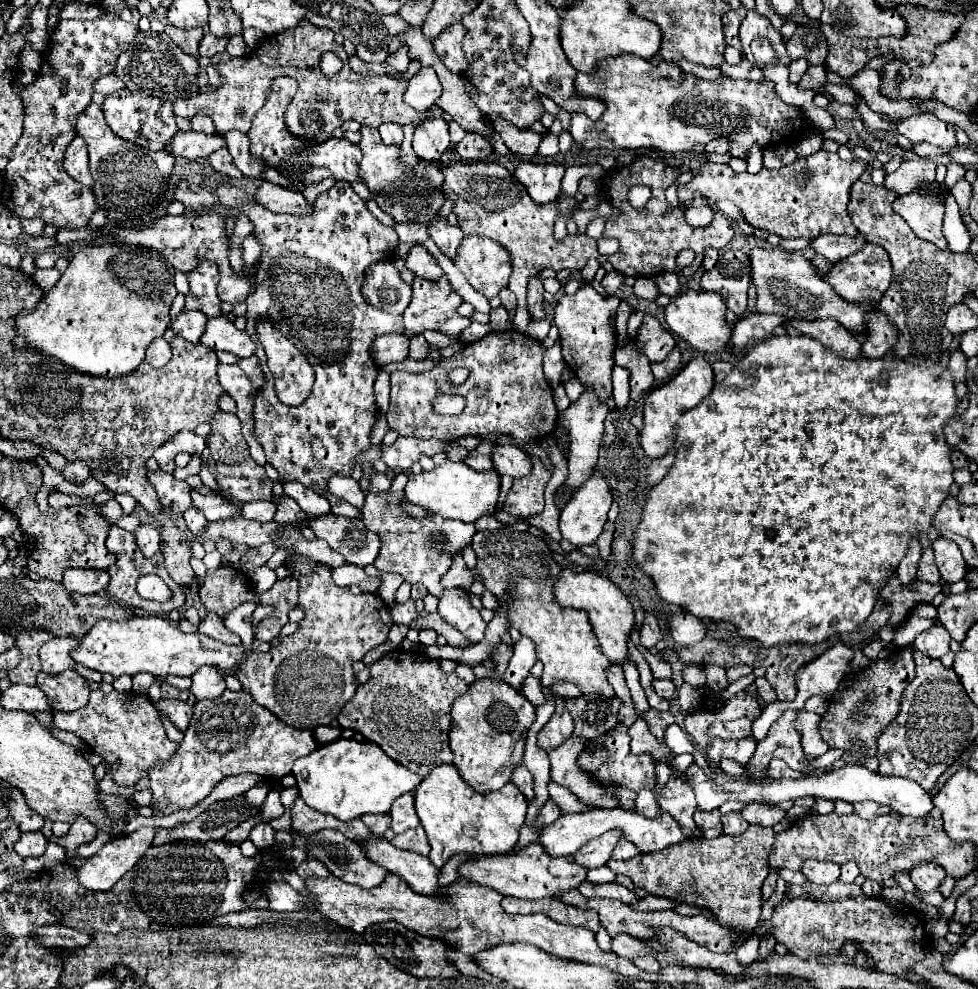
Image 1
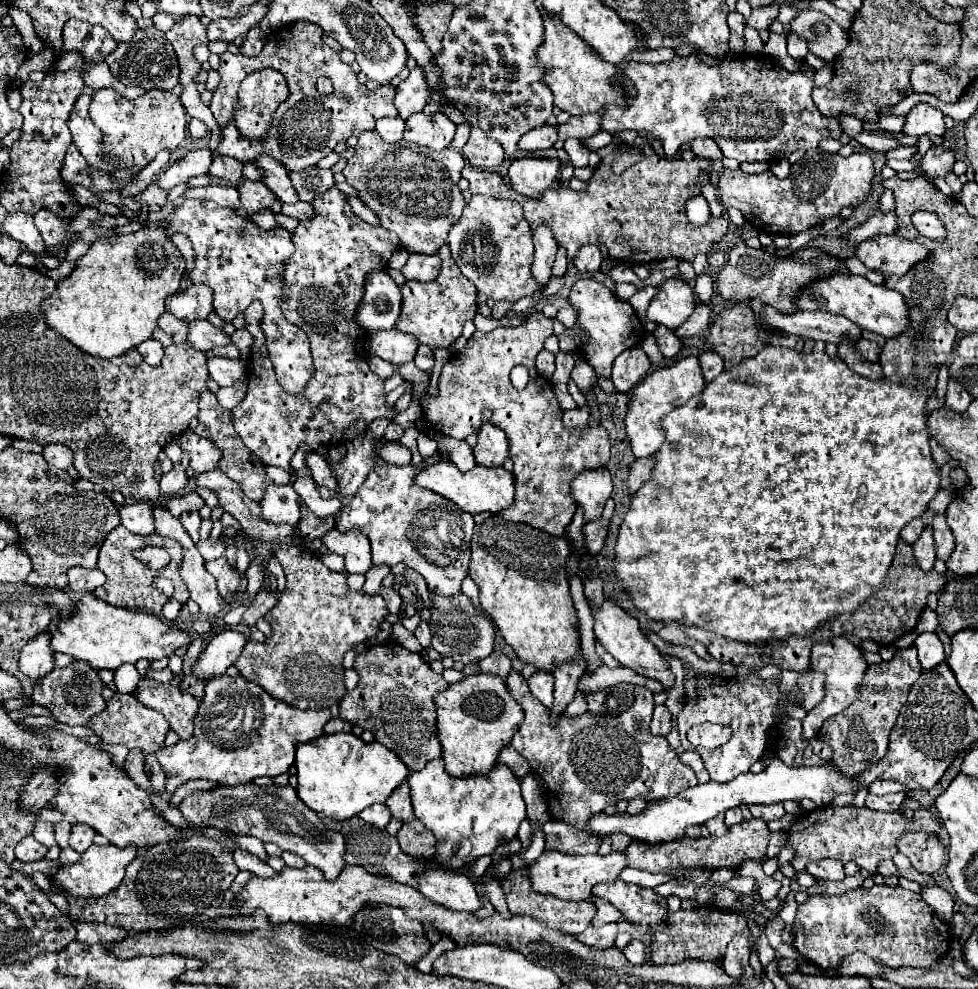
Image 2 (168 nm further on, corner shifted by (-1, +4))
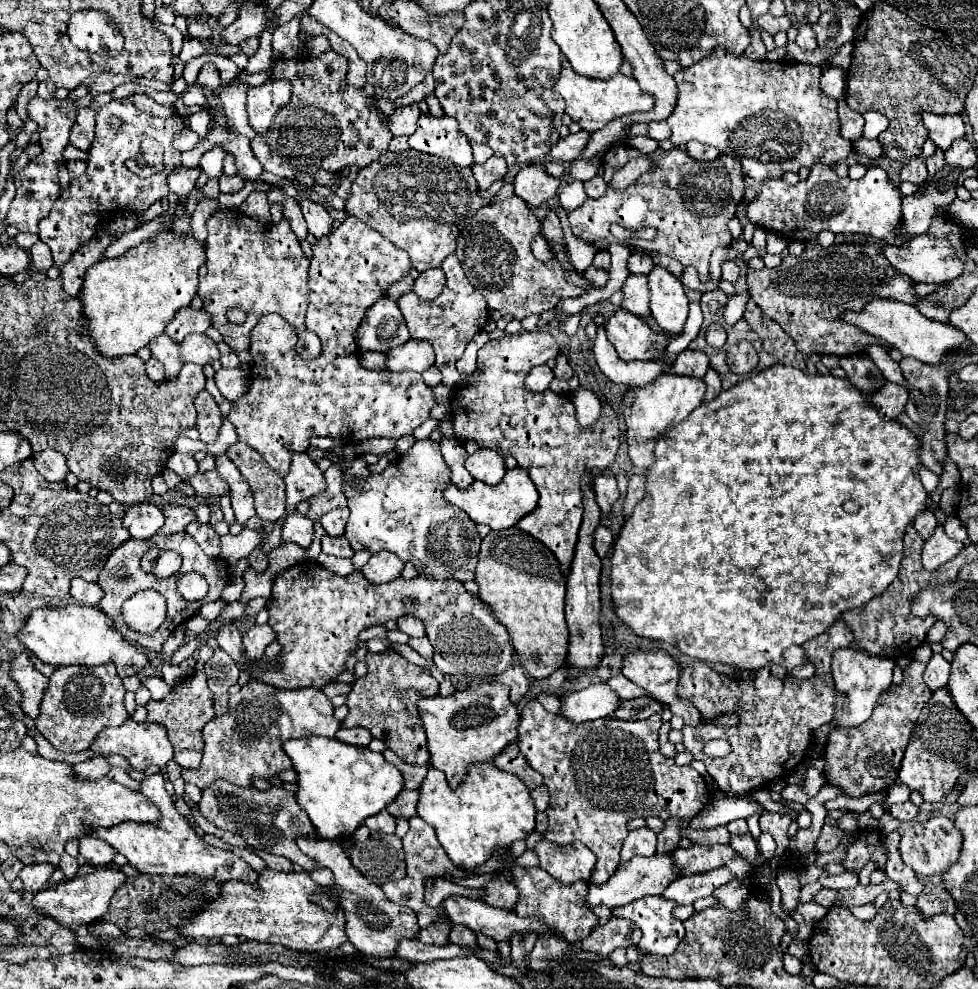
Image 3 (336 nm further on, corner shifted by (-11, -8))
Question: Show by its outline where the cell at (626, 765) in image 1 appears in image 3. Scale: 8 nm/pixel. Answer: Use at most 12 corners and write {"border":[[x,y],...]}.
{"border":[[528,699],[518,747],[550,791],[546,839],[608,881],[634,817],[688,819],[702,775],[660,713],[580,727]]}

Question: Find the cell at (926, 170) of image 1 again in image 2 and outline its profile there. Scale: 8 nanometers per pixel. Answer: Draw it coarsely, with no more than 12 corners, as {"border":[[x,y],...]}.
{"border":[[934,145],[920,161],[926,177],[946,177],[956,149]]}

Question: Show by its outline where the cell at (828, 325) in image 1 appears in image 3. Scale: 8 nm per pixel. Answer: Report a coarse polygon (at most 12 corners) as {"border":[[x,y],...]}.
{"border":[[886,381],[872,393],[874,407],[888,421],[902,413],[908,391]]}

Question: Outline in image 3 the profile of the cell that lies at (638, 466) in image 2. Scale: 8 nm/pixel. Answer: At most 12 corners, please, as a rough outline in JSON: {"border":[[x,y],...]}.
{"border":[[636,473],[628,481],[624,515],[646,495],[646,473]]}

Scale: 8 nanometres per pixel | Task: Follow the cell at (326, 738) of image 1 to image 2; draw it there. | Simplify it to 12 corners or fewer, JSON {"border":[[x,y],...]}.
{"border":[[334,717],[326,723],[324,733],[352,731],[352,723]]}

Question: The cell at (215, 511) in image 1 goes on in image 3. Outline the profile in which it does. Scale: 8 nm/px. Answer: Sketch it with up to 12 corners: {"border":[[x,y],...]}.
{"border":[[166,505],[164,535],[184,531],[196,513],[190,507]]}

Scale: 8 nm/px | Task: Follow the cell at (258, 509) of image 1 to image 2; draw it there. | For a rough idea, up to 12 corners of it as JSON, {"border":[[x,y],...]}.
{"border":[[270,485],[260,501],[268,523],[298,527],[300,507],[292,485]]}

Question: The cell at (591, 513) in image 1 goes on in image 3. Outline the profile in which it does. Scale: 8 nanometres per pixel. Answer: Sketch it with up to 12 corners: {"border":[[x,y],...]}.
{"border":[[610,475],[594,479],[596,503],[602,515],[612,511],[620,497],[616,479]]}

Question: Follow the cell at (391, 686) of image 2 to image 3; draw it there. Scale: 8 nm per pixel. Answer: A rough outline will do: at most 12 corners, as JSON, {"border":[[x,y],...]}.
{"border":[[394,649],[368,653],[342,727],[430,765],[418,701],[438,681]]}

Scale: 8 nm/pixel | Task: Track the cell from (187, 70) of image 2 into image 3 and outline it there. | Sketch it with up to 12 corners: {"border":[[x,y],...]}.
{"border":[[206,21],[188,23],[194,39],[210,41],[212,29]]}

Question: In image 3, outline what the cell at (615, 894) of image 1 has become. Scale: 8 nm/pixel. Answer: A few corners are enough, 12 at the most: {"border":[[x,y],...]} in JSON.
{"border":[[644,897],[614,907],[636,923],[644,955],[672,955],[684,937],[676,901]]}

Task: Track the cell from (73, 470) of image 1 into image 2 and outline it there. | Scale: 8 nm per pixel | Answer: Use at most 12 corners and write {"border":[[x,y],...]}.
{"border":[[44,445],[42,457],[52,471],[72,465],[66,445]]}

